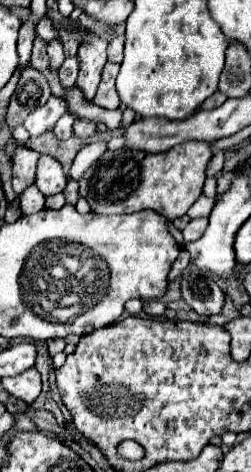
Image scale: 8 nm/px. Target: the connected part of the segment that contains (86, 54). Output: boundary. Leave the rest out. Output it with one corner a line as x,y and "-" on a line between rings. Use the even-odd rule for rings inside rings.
85,33
89,45
79,47
79,77
77,77
77,89
81,89
83,97
87,101
93,101
93,95
97,91
97,85
101,81
103,65
107,63
107,41
95,37
93,33

